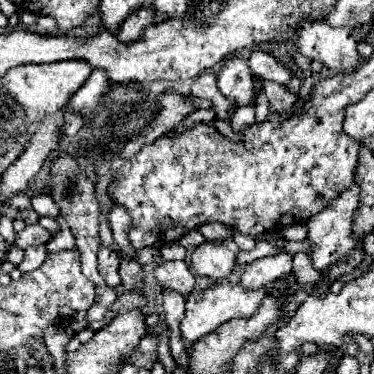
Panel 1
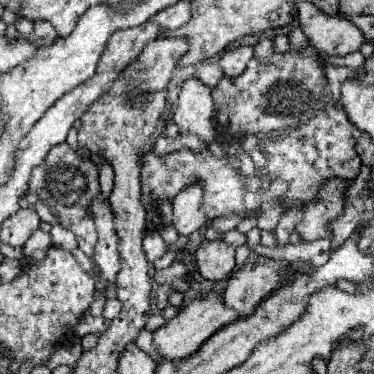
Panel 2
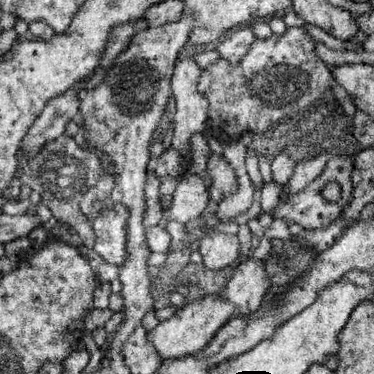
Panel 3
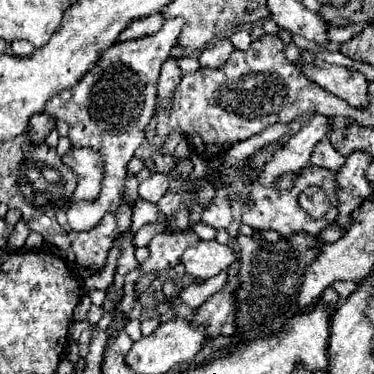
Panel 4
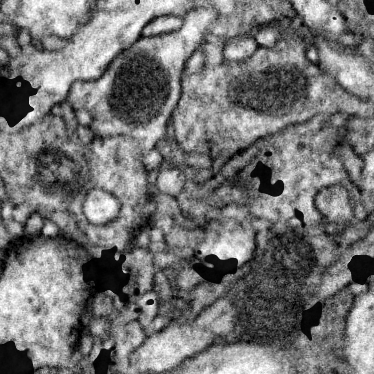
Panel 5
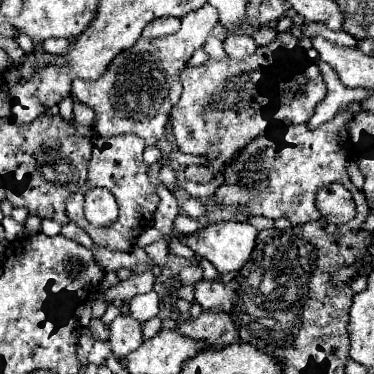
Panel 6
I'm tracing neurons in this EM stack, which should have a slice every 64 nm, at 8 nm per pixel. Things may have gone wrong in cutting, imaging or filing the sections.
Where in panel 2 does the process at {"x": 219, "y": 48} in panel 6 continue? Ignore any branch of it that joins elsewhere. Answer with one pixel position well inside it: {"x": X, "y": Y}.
{"x": 209, "y": 74}

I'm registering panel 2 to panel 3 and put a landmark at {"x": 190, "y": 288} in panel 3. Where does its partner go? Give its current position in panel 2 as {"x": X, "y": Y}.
{"x": 186, "y": 296}

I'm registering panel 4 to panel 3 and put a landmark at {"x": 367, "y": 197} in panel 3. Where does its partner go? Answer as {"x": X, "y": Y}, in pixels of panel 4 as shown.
{"x": 349, "y": 208}

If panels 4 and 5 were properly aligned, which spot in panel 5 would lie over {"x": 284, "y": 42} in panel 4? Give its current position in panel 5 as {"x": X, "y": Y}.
{"x": 308, "y": 42}

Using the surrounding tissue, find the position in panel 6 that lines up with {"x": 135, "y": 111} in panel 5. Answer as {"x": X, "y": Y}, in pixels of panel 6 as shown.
{"x": 135, "y": 111}

